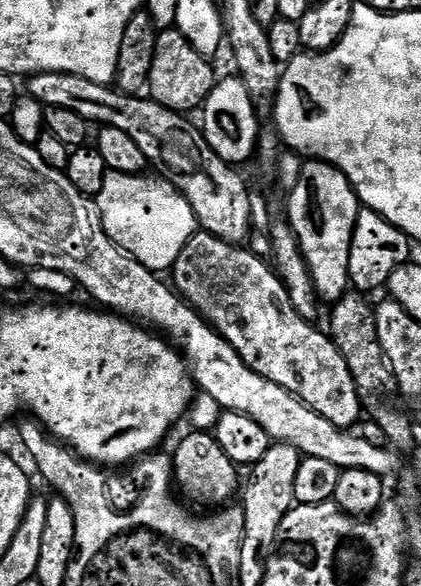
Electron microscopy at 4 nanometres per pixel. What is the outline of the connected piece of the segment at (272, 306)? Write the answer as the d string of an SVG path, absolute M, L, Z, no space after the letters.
M202 230L185 242L173 269L174 287L180 296L196 309L200 316L237 350L237 354L254 372L263 378L277 382L285 390L305 401L321 418L333 422L333 426L348 430L356 427L359 415L364 415L363 400L359 397L357 382L336 346L326 331L318 332L312 321L301 318L285 290L278 271L266 259L257 257L250 247L231 243L220 236Z

